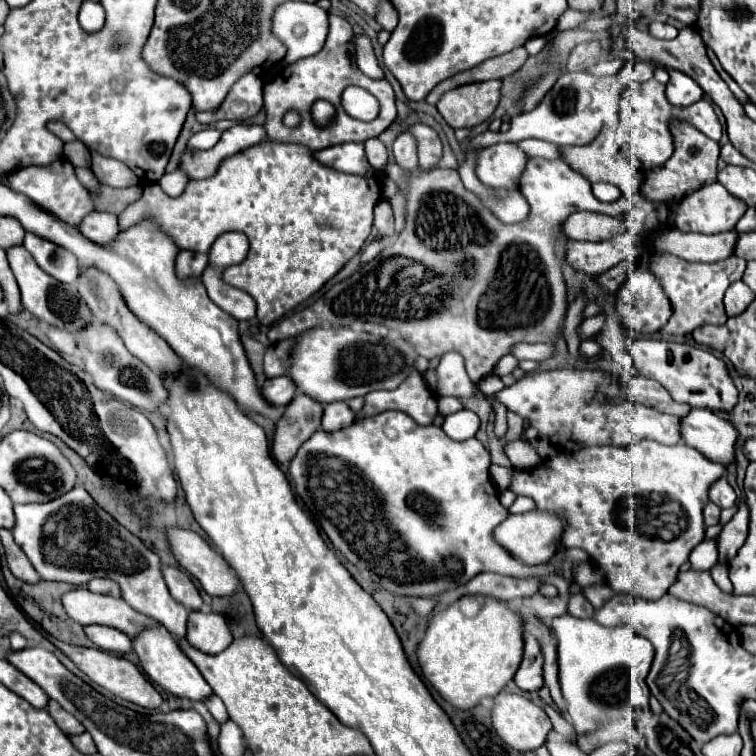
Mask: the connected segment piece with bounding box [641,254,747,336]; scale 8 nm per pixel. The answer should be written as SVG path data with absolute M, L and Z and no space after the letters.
M653 254L653 256L645 256L641 264L657 272L657 278L661 280L661 284L665 284L665 292L669 292L669 298L673 300L673 316L669 324L661 328L661 334L685 336L703 324L725 324L727 314L723 308L723 294L729 288L729 284L741 280L747 262L743 258L732 255L712 264L695 264L671 254Z

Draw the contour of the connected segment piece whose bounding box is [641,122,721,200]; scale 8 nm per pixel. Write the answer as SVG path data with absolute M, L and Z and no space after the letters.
M685 122L673 124L673 138L675 138L675 152L663 164L663 168L655 168L651 174L645 174L645 184L641 192L649 196L649 200L681 200L691 192L717 182L717 160L719 160L719 142L707 138L705 134L689 128Z

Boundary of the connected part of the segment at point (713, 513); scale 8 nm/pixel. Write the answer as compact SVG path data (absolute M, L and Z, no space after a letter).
M709 502L705 508L703 508L703 518L705 518L705 526L715 526L717 522L719 522L719 514L721 514L721 510L713 504L713 502Z

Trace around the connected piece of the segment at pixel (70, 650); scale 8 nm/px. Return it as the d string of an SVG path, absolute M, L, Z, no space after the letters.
M53 640L89 678L103 678L103 684L113 684L113 690L119 690L119 696L123 700L129 700L137 706L143 706L143 708L159 708L163 698L161 694L155 690L155 686L141 674L141 670L127 658L121 658L121 656L113 656L113 654L107 654L103 650L97 650L97 648L85 648L85 646L69 646L65 642L59 642L59 640Z

